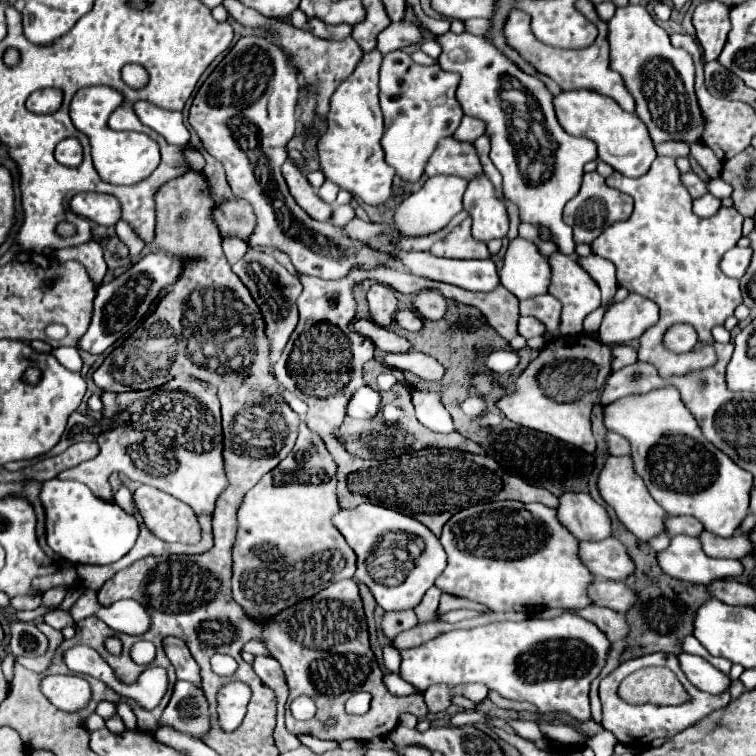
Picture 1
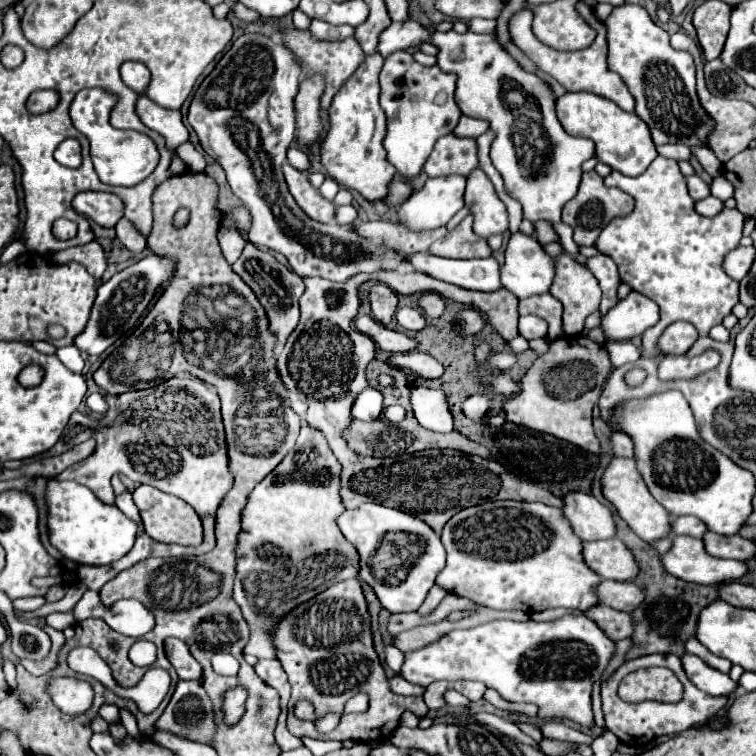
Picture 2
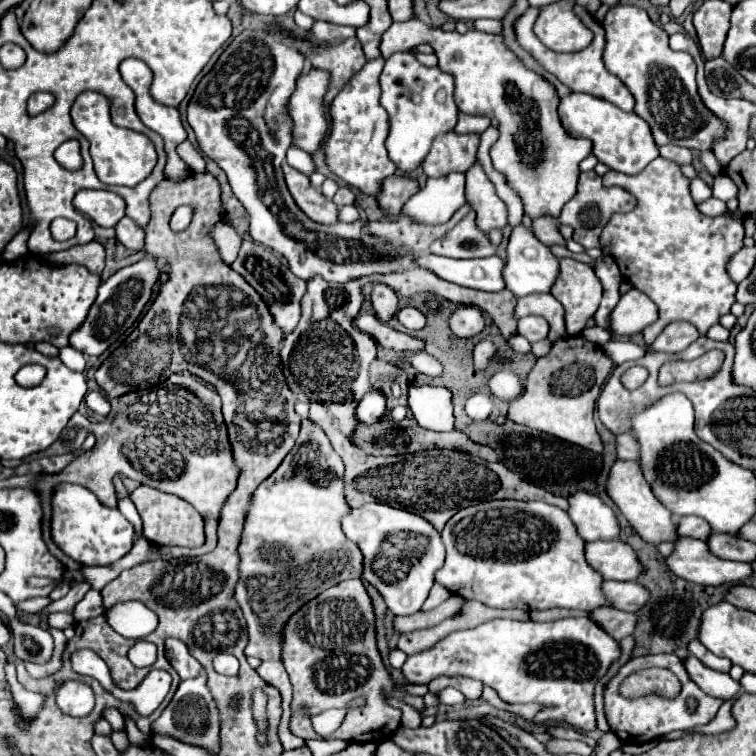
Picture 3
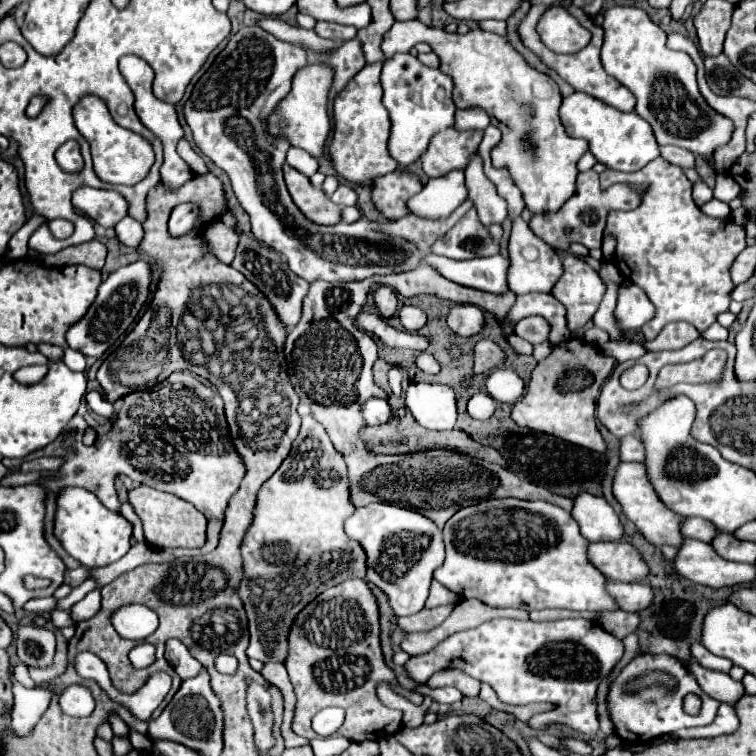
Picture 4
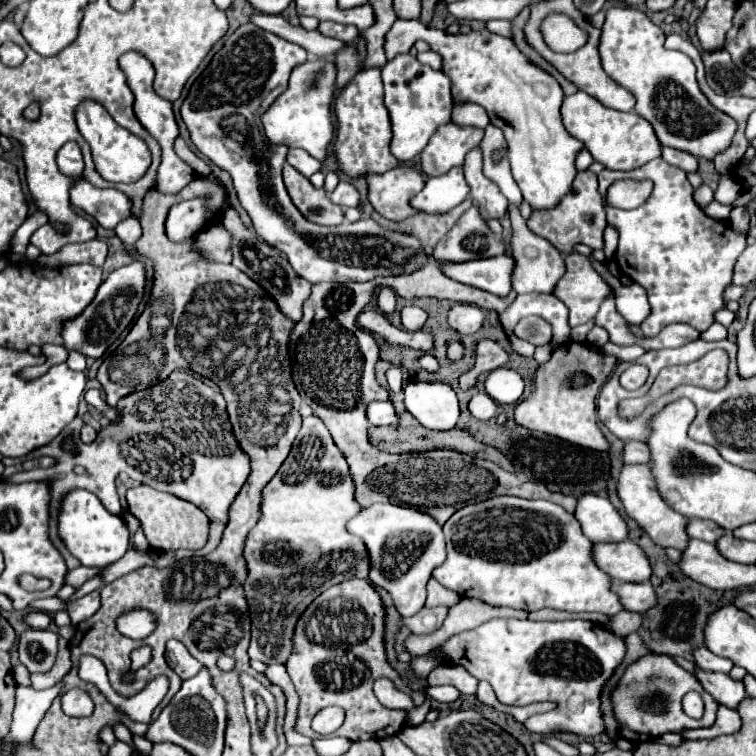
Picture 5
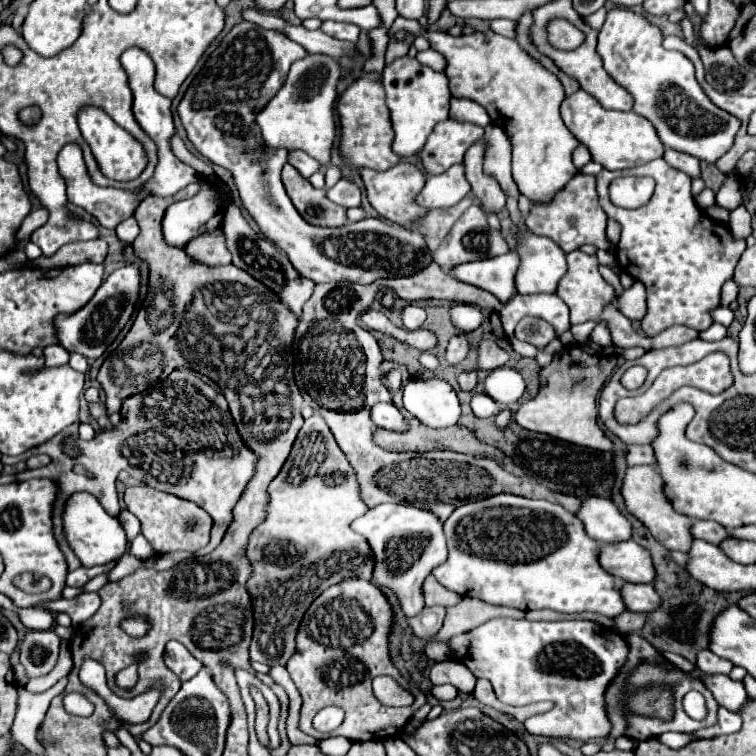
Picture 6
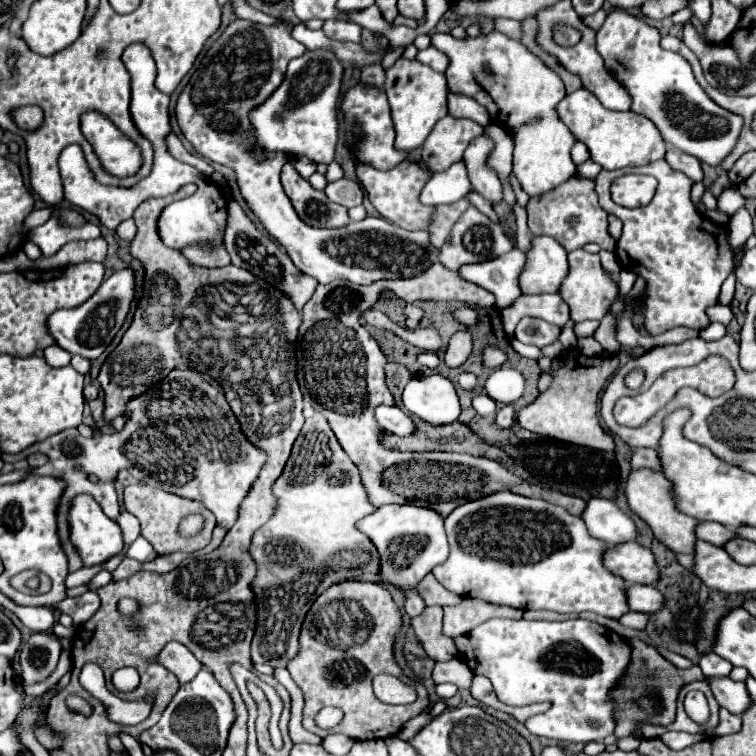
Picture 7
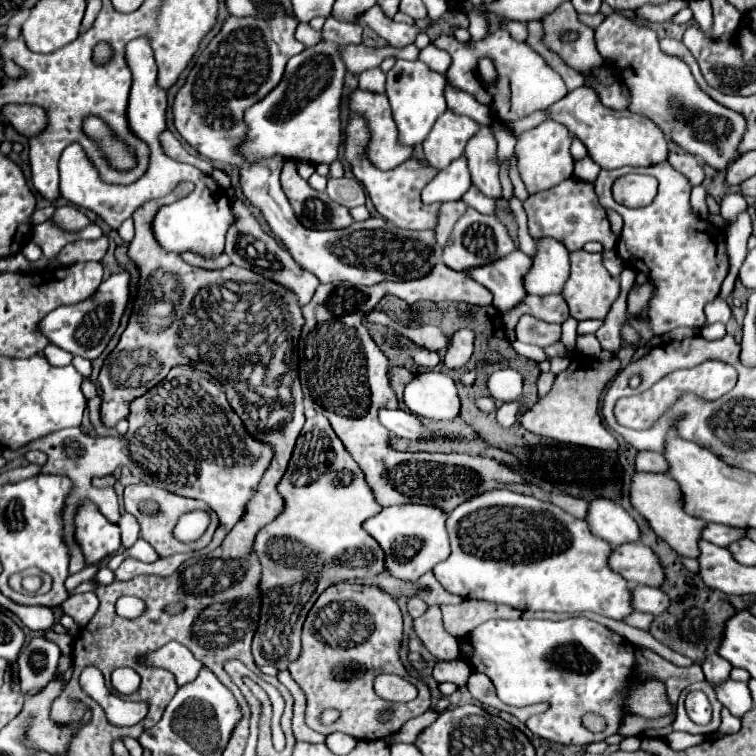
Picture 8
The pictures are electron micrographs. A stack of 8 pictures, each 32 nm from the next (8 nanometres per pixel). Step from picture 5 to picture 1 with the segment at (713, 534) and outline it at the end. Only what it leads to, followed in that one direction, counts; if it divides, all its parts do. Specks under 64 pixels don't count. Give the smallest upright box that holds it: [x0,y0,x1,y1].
[664,516,704,536]

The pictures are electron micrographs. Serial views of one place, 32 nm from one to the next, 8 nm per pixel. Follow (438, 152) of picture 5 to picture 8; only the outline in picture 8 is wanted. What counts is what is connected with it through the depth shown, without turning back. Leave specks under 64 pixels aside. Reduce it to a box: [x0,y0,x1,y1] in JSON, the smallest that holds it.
[424,112,480,170]

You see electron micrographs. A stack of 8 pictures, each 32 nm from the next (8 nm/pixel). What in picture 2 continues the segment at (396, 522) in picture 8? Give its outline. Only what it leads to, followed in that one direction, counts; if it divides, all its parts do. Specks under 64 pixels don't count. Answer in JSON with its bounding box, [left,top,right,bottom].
[336,504,446,612]

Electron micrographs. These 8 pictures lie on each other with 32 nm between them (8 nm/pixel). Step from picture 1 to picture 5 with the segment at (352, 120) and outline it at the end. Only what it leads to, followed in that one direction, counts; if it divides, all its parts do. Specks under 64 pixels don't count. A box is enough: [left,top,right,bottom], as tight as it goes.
[334,68,398,180]

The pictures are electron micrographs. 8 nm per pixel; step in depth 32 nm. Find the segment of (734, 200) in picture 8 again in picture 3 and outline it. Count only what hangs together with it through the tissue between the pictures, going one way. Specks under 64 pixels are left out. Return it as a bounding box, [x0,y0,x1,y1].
[712,174,736,200]

